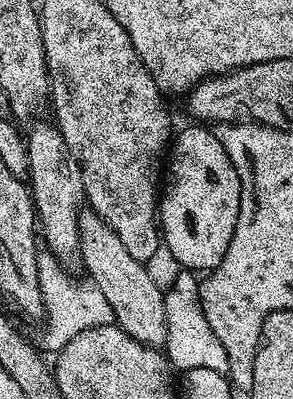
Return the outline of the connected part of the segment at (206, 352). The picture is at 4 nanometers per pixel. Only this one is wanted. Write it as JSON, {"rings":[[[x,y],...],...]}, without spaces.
{"rings":[[[184,269],[177,274],[174,285],[164,291],[166,305],[166,337],[163,346],[166,358],[177,372],[187,373],[190,369],[214,369],[224,373],[228,370],[228,354],[222,349],[222,341],[214,337],[206,313],[202,313],[200,300],[200,279],[193,272]]]}

